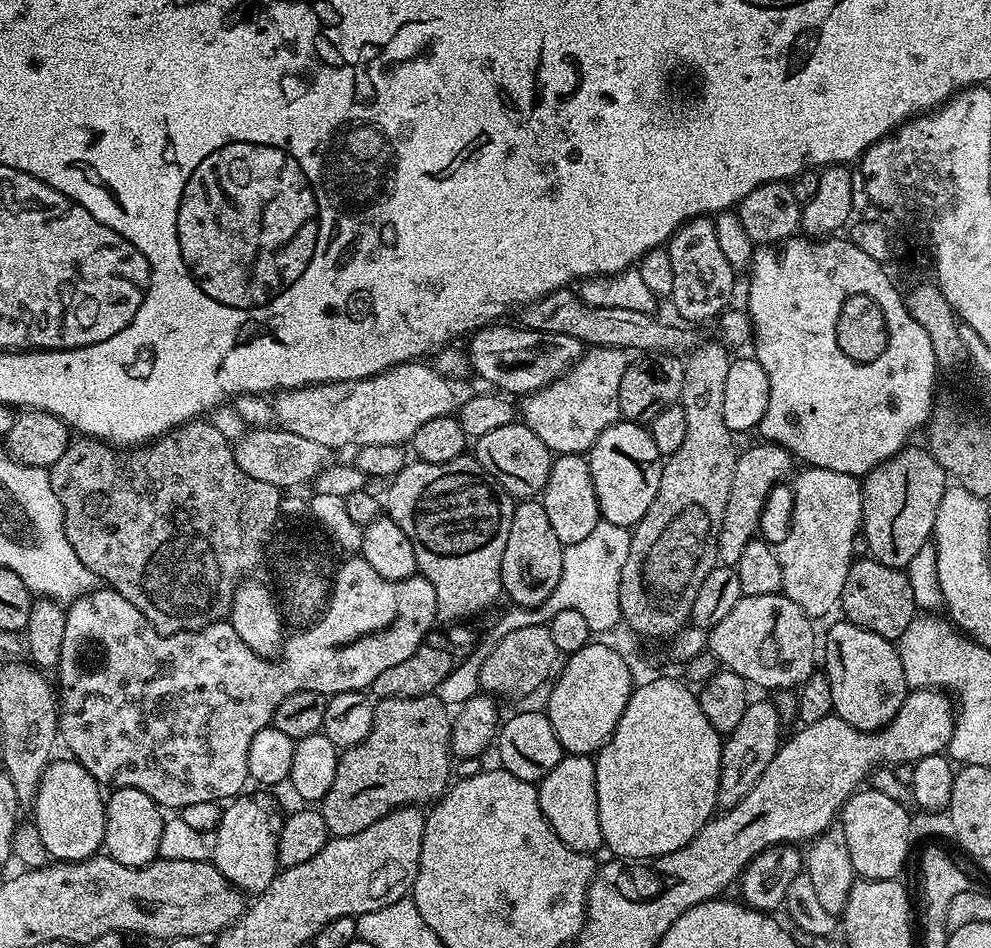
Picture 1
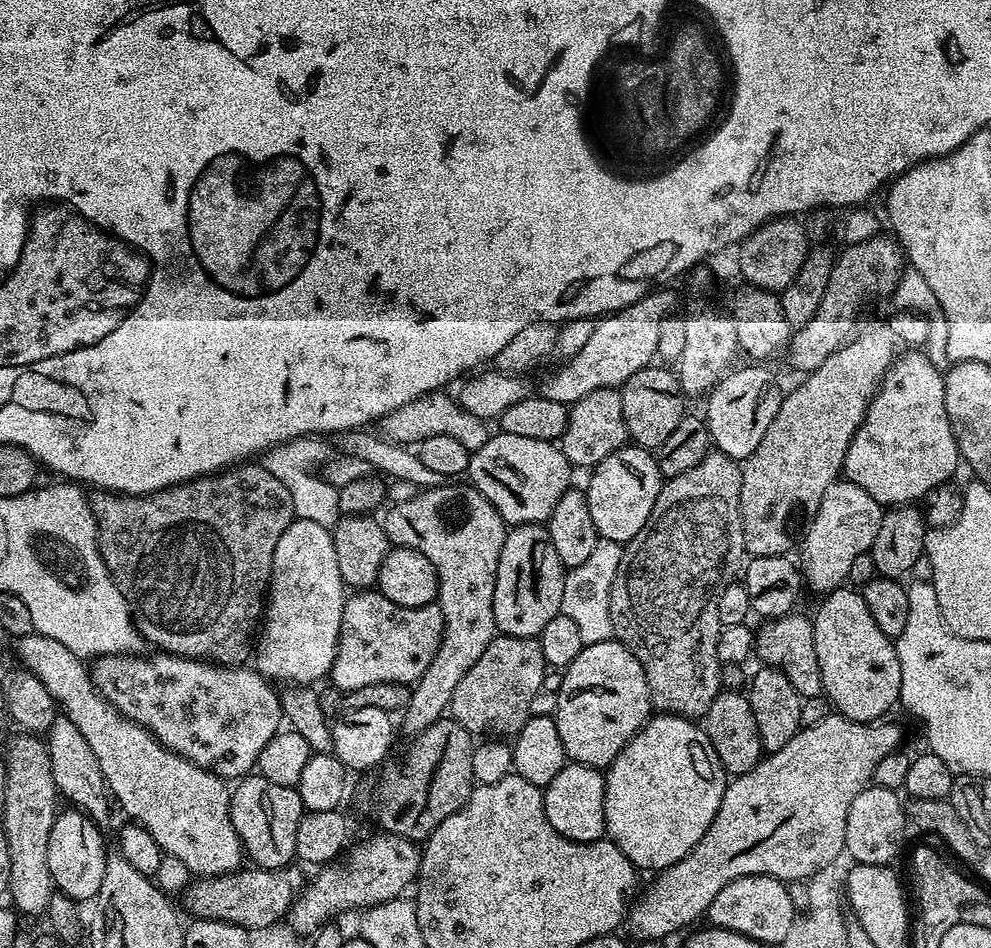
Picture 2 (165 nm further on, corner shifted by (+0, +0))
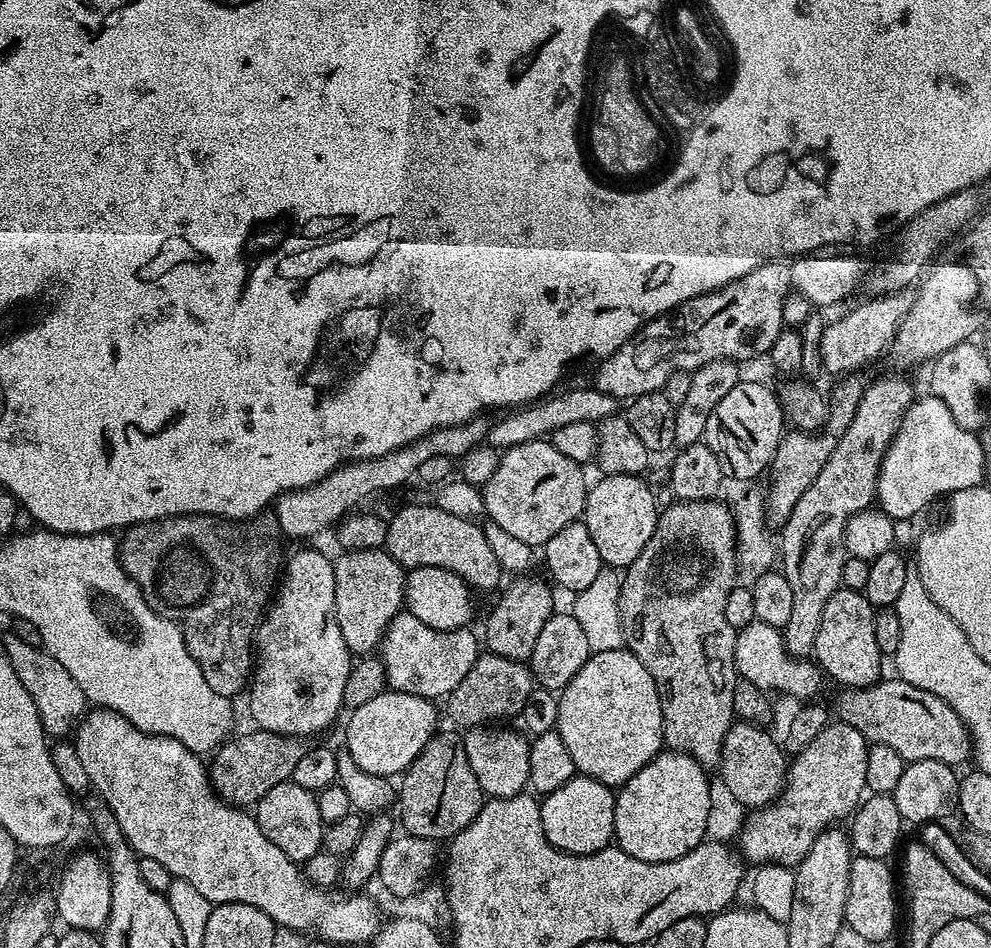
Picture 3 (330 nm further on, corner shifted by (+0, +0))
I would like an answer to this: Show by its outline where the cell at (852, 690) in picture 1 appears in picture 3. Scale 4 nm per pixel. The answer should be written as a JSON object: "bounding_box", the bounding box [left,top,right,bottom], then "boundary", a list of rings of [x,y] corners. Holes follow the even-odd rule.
{"bounding_box":[814,586,882,688],"boundary":[[[843,586],[832,595],[830,602],[826,602],[826,610],[822,610],[822,626],[818,626],[814,660],[829,681],[837,680],[837,685],[845,688],[869,688],[881,679],[882,657],[874,638],[876,613],[877,609],[863,592]]]}

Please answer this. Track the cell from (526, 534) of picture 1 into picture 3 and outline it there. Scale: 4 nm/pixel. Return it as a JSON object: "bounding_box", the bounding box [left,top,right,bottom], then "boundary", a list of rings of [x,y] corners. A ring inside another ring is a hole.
{"bounding_box":[482,574,554,661],"boundary":[[[524,574],[516,580],[508,589],[505,587],[499,593],[500,601],[492,608],[488,621],[484,624],[484,636],[482,632],[482,644],[489,653],[501,655],[502,658],[531,661],[534,654],[534,642],[538,642],[538,633],[542,626],[552,617],[554,605],[552,605],[552,592],[554,588],[551,583],[543,584],[535,580],[532,574]]]}

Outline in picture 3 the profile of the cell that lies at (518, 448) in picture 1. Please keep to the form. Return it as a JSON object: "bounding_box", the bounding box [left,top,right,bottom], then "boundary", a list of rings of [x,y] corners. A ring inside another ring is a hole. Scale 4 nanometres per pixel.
{"bounding_box":[482,438,589,546],"boundary":[[[543,438],[522,442],[503,449],[498,470],[482,485],[484,516],[498,522],[507,534],[531,546],[542,546],[565,526],[583,517],[589,485],[584,484],[584,471],[562,450]]]}

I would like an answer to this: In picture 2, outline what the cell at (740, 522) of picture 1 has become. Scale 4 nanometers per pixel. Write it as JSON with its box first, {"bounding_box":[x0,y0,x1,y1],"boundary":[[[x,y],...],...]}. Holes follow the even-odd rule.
{"bounding_box":[740,311,928,557],"boundary":[[[897,311],[896,316],[888,316],[885,320],[876,320],[864,333],[843,344],[818,370],[807,373],[804,380],[792,393],[785,395],[778,406],[778,414],[774,414],[774,422],[770,422],[770,430],[762,434],[762,442],[758,442],[758,450],[750,454],[742,464],[742,494],[740,495],[740,513],[744,527],[744,550],[749,557],[783,556],[793,551],[794,540],[788,533],[788,519],[796,507],[805,508],[808,514],[816,511],[822,502],[822,494],[830,490],[830,486],[841,479],[846,450],[868,413],[870,402],[880,389],[880,381],[892,368],[892,363],[909,350],[916,350],[925,343],[928,321],[923,315]]]}

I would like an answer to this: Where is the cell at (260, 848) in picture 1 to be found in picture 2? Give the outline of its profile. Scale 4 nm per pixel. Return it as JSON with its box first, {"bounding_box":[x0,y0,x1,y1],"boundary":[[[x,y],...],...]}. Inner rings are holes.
{"bounding_box":[230,774,306,868],"boundary":[[[249,774],[239,781],[237,788],[231,789],[232,805],[230,818],[238,834],[240,844],[244,847],[247,859],[258,868],[286,868],[296,860],[296,843],[298,842],[298,822],[302,822],[306,811],[302,798],[295,788],[278,786],[270,778],[259,774]]]}

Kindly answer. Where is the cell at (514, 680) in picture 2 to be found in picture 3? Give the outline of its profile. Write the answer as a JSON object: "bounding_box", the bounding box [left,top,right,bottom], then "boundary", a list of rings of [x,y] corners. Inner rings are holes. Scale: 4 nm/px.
{"bounding_box":[446,652,533,730],"boundary":[[[486,652],[477,657],[470,673],[462,678],[462,682],[446,698],[448,714],[454,723],[466,730],[504,722],[506,718],[513,719],[519,715],[533,687],[531,669],[523,661]]]}

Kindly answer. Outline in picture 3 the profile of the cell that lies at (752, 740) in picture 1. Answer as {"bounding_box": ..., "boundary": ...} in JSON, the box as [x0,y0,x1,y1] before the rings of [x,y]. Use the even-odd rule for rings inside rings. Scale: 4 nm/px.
{"bounding_box":[778,376,914,658],"boundary":[[[884,376],[867,385],[862,398],[856,407],[856,416],[844,433],[838,437],[836,448],[826,460],[826,466],[818,474],[816,481],[798,498],[798,506],[790,514],[790,518],[778,532],[778,556],[784,565],[782,571],[786,582],[790,582],[790,591],[794,593],[794,603],[790,609],[790,618],[782,630],[784,645],[792,657],[808,658],[815,653],[818,626],[822,626],[822,610],[826,610],[826,602],[842,587],[842,566],[846,559],[844,535],[848,520],[854,514],[867,512],[876,500],[876,483],[880,467],[884,461],[886,450],[898,430],[900,420],[912,405],[914,393],[912,384],[900,376]]]}

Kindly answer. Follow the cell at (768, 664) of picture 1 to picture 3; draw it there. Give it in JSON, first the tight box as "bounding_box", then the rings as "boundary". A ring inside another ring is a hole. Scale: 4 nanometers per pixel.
{"bounding_box":[835,678,971,766],"boundary":[[[881,678],[869,688],[841,687],[836,696],[835,719],[854,726],[869,744],[891,746],[897,754],[902,754],[905,762],[937,760],[960,766],[967,758],[969,761],[971,736],[951,706],[930,694],[930,690],[918,690],[918,686],[910,686],[910,682],[891,679]]]}

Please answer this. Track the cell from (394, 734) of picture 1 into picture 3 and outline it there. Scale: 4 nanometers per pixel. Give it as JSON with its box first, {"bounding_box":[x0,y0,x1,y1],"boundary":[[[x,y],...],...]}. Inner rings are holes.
{"bounding_box":[398,731,486,842],"boundary":[[[437,731],[432,740],[414,758],[411,766],[402,773],[398,784],[398,808],[400,804],[400,820],[404,823],[403,831],[409,836],[417,836],[435,842],[447,842],[457,836],[474,818],[478,818],[480,808],[486,802],[486,795],[480,788],[478,778],[471,769],[470,760],[467,758],[466,746],[459,735],[452,732]]]}

